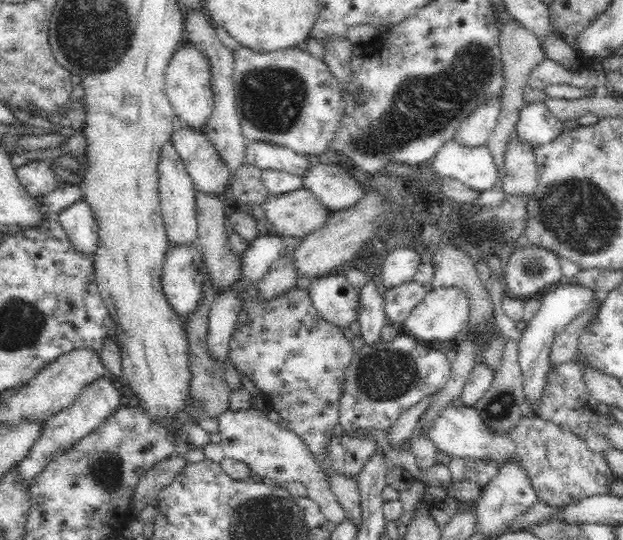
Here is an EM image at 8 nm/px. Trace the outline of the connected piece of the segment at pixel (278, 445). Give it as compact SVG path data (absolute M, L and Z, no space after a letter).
M255 408L232 411L220 415L212 427L220 435L220 445L225 457L244 462L250 466L256 478L273 479L278 483L299 481L307 487L308 498L315 501L326 519L332 524L342 523L344 510L336 496L330 491L324 472L317 459L306 449L304 442L290 429L270 421L263 411Z

